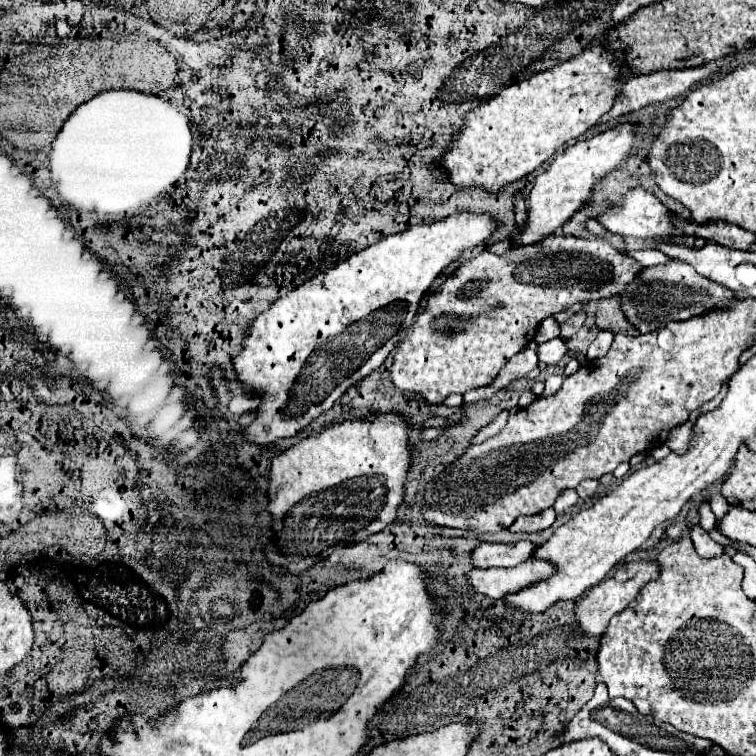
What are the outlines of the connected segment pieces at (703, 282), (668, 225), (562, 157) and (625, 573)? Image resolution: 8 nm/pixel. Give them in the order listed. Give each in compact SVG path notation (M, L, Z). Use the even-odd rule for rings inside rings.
M657 264L641 268L635 276L635 282L619 292L619 298L627 322L635 326L639 334L649 334L663 328L667 322L681 322L711 310L725 310L737 296L733 290L703 278L687 264Z
M631 188L621 204L617 206L611 206L607 208L599 218L597 222L611 234L619 234L619 236L637 236L637 238L651 238L651 240L657 240L657 238L663 238L663 234L671 234L677 236L681 230L677 230L673 226L673 212L667 210L659 200L657 196L653 196L651 192L645 192L643 188Z
M623 124L613 130L599 132L593 138L581 140L569 146L563 154L559 154L551 162L551 166L537 176L535 186L527 198L527 220L519 228L519 232L511 236L511 248L535 244L545 236L553 234L559 226L563 226L583 206L583 202L591 194L591 188L597 184L597 180L601 180L601 174L613 172L631 150L635 138L635 134L629 132L631 128L633 124Z
M627 562L627 564L619 566L611 578L599 582L599 586L593 586L589 590L589 594L585 594L575 604L575 622L577 622L579 630L585 636L601 636L605 632L611 616L617 614L617 612L621 612L639 594L639 590L647 582L655 580L657 576L659 576L659 570L657 570L655 562Z

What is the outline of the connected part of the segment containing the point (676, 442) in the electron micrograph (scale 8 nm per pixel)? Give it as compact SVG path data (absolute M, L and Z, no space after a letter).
M683 422L683 424L679 424L677 428L671 430L671 436L669 436L669 440L667 440L667 446L669 446L675 454L683 456L683 454L689 452L689 442L691 442L691 438L693 438L693 426L695 426L693 422Z

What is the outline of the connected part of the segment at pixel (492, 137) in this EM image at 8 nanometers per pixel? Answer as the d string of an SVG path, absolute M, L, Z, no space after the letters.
M587 48L569 62L511 84L489 102L465 114L461 130L437 162L439 170L445 170L449 180L461 190L475 186L497 194L539 168L559 146L595 126L611 110L623 82L615 54Z

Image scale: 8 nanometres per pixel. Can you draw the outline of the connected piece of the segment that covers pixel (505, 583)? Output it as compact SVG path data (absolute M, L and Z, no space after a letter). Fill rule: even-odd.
M527 560L513 568L491 568L491 570L471 570L467 574L469 584L475 592L487 598L503 598L509 592L521 590L523 586L531 586L531 582L539 582L551 574L551 566L547 562Z

